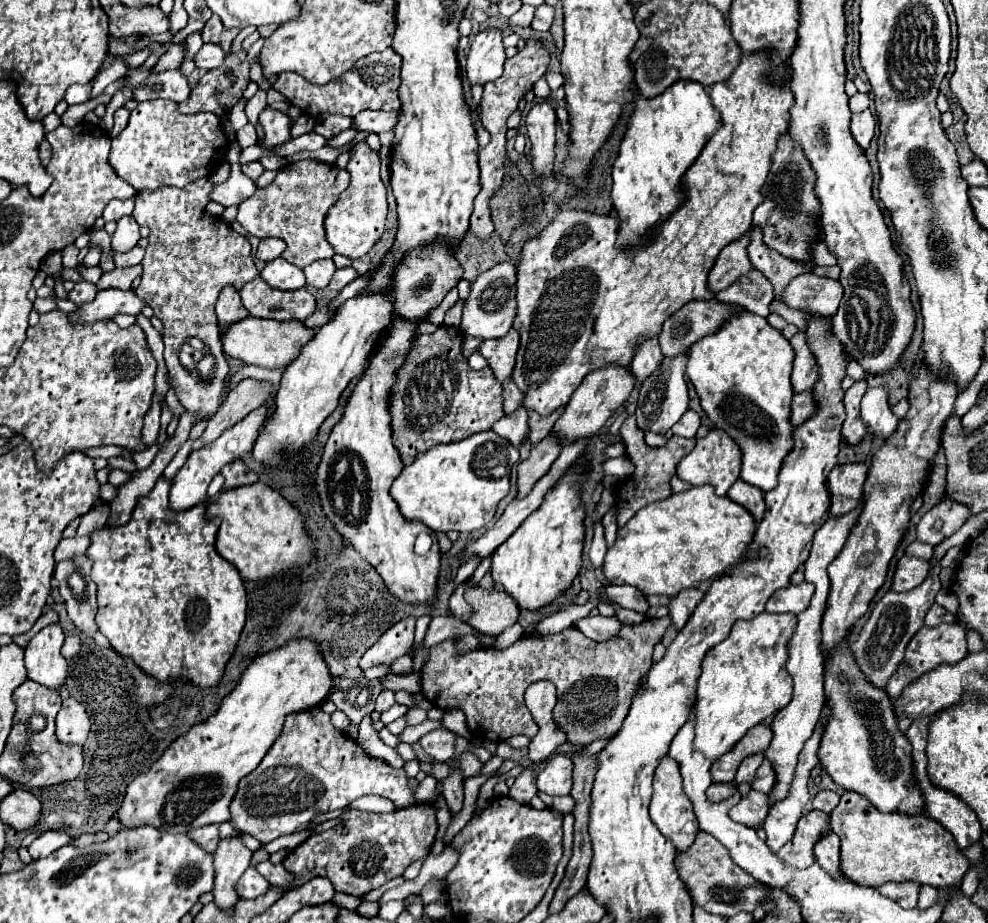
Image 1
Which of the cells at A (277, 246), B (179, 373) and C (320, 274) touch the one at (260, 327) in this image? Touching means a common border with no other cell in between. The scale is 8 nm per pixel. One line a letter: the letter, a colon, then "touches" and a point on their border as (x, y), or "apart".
A: apart
B: touches (222, 345)
C: apart

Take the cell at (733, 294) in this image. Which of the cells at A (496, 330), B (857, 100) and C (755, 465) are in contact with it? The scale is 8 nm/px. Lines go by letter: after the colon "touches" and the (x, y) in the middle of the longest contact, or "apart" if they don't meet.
A: apart
B: apart
C: touches (755, 313)

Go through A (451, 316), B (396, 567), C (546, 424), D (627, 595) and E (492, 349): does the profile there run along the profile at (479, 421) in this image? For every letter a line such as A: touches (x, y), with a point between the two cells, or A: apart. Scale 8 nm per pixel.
A: touches (451, 326)
B: touches (390, 403)
C: apart
D: apart
E: touches (494, 375)

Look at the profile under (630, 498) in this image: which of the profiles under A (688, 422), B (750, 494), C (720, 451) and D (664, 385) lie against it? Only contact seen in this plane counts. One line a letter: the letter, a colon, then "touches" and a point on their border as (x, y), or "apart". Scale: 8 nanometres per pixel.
A: touches (683, 436)
B: apart
C: touches (683, 457)
D: touches (637, 424)

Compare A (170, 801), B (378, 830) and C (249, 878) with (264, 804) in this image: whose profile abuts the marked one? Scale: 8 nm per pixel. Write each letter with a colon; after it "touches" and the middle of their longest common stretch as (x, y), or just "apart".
A: touches (264, 755)
B: touches (405, 807)
C: apart

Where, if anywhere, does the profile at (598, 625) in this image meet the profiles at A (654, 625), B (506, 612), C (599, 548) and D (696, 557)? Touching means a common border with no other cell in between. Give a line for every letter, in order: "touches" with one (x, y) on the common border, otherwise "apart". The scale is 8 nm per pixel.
A: touches (594, 639)
B: apart
C: apart
D: apart

